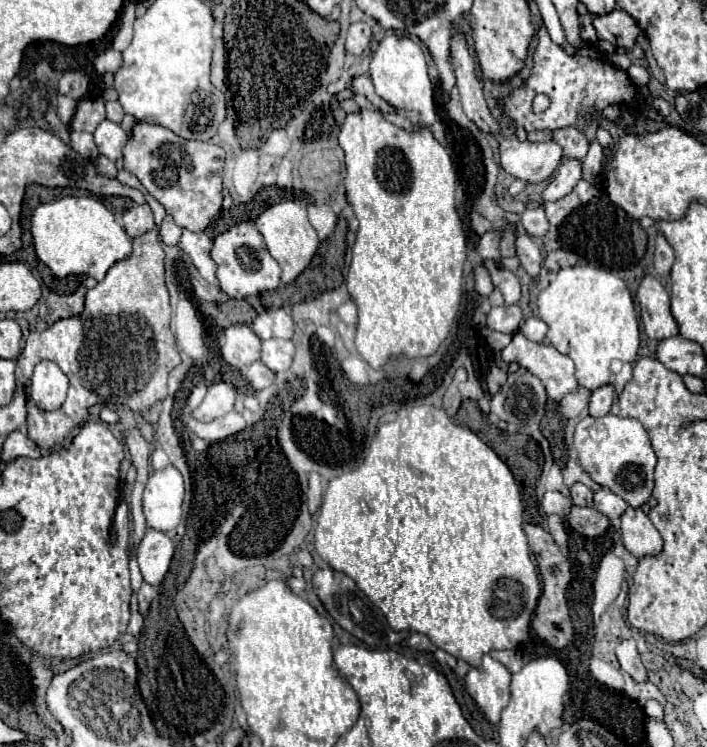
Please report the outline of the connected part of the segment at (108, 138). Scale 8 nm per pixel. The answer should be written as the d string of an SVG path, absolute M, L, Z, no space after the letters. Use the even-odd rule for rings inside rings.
M107 119L101 121L99 127L95 129L93 137L95 137L95 145L101 155L109 157L111 161L121 157L121 147L125 145L127 133L117 123L111 123Z

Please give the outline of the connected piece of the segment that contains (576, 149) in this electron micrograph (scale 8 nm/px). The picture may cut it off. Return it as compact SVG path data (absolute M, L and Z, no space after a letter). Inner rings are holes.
M575 127L555 129L553 131L553 141L563 147L563 153L565 153L567 159L583 161L585 155L587 155L587 149L589 149L589 143L587 143L585 135Z

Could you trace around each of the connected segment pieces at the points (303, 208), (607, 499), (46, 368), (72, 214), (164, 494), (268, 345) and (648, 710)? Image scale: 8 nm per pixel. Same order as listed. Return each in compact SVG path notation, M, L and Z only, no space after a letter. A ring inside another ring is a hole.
M300 199L281 201L277 205L271 205L267 211L263 211L255 221L255 227L263 235L269 253L283 271L281 273L283 283L291 283L297 275L301 275L319 247L319 237L309 223L307 206L308 203Z
M603 487L603 489L599 489L595 493L593 503L595 503L595 509L599 513L607 515L611 521L617 521L623 515L623 511L627 509L627 503L619 495L615 495L611 489L607 489L607 487Z
M41 361L31 377L31 399L39 403L43 411L55 411L65 401L69 379L53 361Z
M85 195L39 205L31 217L31 233L37 257L57 277L89 275L101 281L113 263L131 255L131 239L115 221L113 213L101 201Z
M173 465L155 471L143 493L143 515L147 527L163 533L175 529L181 521L183 495L183 479Z
M269 339L263 341L261 347L261 361L273 371L273 373L281 373L287 371L293 363L293 355L295 355L295 345L287 339Z
M648 700L644 706L644 712L647 717L657 719L657 721L663 721L664 719L664 709L656 700Z

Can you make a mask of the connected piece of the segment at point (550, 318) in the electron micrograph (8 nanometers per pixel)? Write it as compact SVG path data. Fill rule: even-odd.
M589 265L567 267L539 293L537 307L539 317L549 325L551 345L575 361L579 385L595 391L605 383L613 383L620 394L631 379L639 347L639 321L625 281L611 271Z

